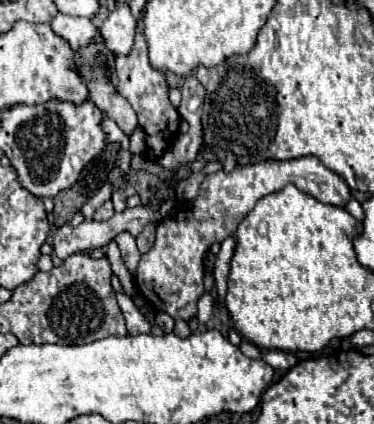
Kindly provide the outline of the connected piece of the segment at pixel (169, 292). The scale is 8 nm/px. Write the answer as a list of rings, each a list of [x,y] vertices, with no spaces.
[[[314,156],[282,162],[254,162],[236,166],[232,172],[218,170],[206,174],[206,178],[200,184],[198,196],[188,208],[188,212],[176,212],[164,218],[162,224],[158,224],[156,242],[152,250],[146,256],[142,256],[140,266],[134,274],[138,290],[154,304],[156,310],[162,310],[164,302],[164,310],[172,318],[190,320],[192,316],[196,316],[196,302],[204,294],[204,254],[210,250],[212,244],[222,242],[228,234],[232,234],[260,198],[272,192],[280,192],[288,182],[292,182],[298,190],[314,196],[322,204],[344,206],[352,196],[348,184]]]

